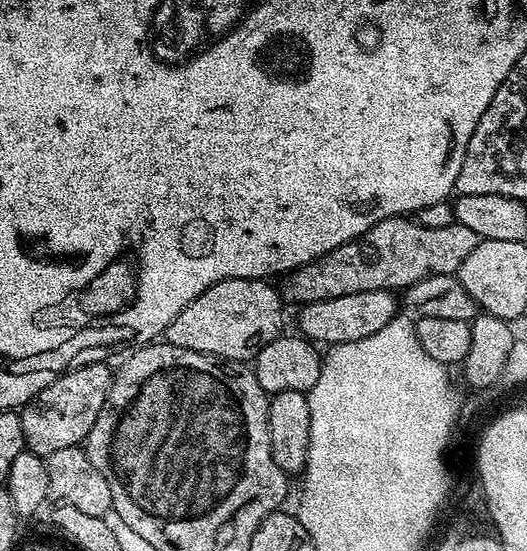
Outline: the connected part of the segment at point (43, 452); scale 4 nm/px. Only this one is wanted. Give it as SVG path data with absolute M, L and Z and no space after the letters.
M105 361L93 362L87 366L78 366L69 370L66 374L60 374L48 388L44 388L32 401L21 407L20 417L24 428L25 449L45 460L52 452L60 452L60 448L72 448L82 446L86 438L92 432L92 424L96 424L96 416L100 416L100 408L104 408L104 400L110 391L110 385L114 379L111 367L106 367Z

